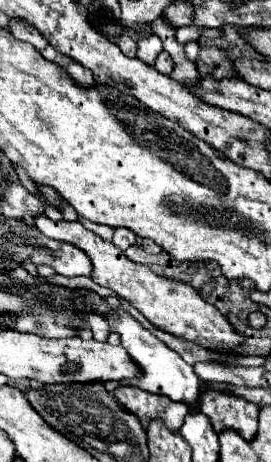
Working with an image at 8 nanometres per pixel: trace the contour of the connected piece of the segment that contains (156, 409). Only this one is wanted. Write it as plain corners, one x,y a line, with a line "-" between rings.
135,386
117,388
115,398
121,400
121,404
125,408
129,408
129,412
133,412
141,420
143,428
147,428
147,424
151,420
159,418
167,424
167,428
177,432
183,424
185,414
189,412
189,408
181,402
173,402
161,394
149,394
141,388
135,388

